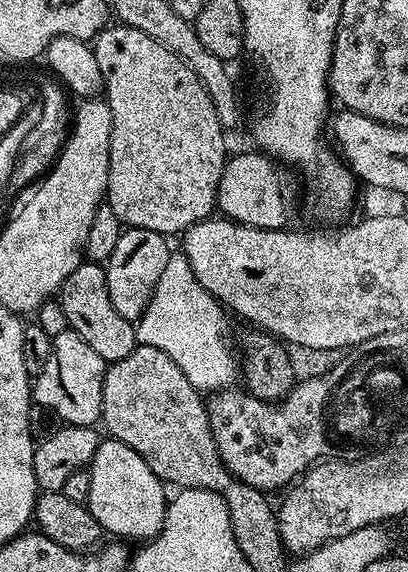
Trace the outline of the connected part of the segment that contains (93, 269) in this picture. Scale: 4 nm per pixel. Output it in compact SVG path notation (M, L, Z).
M85 260L77 269L70 271L70 275L62 283L58 300L62 311L66 311L68 328L82 335L82 339L90 343L90 348L102 355L105 363L111 363L118 359L126 359L126 355L136 349L138 342L135 324L122 319L122 315L114 311L114 303L110 303L107 274L107 268L103 264Z

